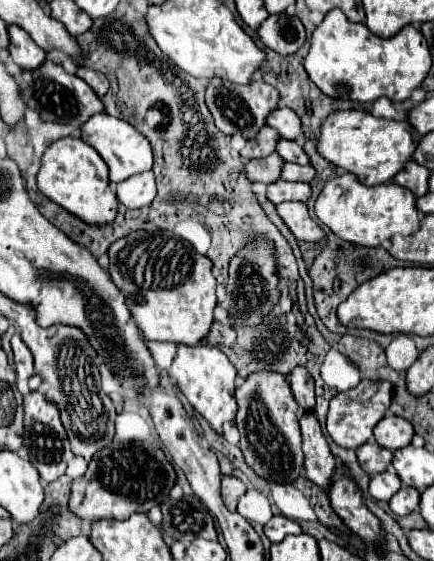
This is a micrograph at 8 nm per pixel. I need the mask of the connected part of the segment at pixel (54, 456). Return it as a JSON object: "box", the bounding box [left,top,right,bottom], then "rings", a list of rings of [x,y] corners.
{"box":[23,392,73,484],"rings":[[[41,392],[27,394],[23,406],[25,406],[25,436],[23,438],[25,438],[25,448],[27,448],[29,460],[39,470],[41,480],[45,484],[53,482],[65,474],[67,462],[73,458],[73,454],[69,450],[69,440],[67,440],[65,428],[59,422],[59,410],[55,404],[47,402]]]}

